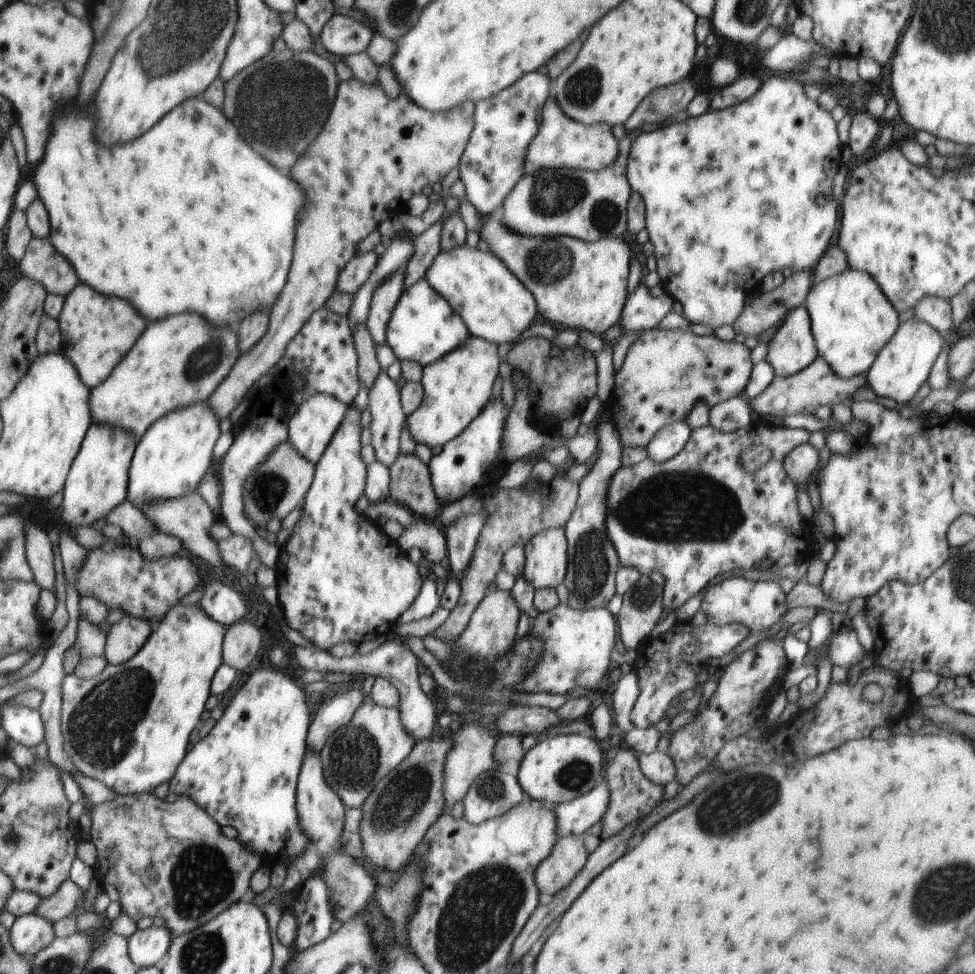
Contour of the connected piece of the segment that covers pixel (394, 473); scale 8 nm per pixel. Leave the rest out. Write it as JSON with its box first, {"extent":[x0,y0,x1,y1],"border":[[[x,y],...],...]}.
{"extent":[388,452,441,520],"border":[[[400,452],[388,468],[391,476],[390,498],[428,520],[433,519],[438,510],[441,511],[430,482],[428,465],[416,454]]]}

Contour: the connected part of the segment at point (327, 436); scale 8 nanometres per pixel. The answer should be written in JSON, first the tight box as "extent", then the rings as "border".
{"extent":[287,393,349,464],"border":[[[310,393],[304,402],[298,406],[295,414],[290,417],[287,424],[288,436],[294,448],[311,463],[316,464],[322,453],[326,450],[328,443],[332,440],[334,432],[345,419],[349,406],[342,401],[336,400],[333,396],[326,393]]]}

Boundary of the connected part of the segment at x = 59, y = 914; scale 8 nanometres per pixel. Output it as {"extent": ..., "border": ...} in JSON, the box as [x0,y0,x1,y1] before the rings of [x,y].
{"extent":[36,880,83,924],"border":[[[65,880],[52,897],[45,898],[36,913],[53,924],[70,915],[77,908],[83,890],[72,880]]]}

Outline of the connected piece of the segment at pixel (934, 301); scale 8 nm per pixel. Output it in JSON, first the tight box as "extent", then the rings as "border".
{"extent":[913,296,953,335],"border":[[[925,296],[913,308],[914,318],[929,324],[941,335],[948,335],[953,328],[952,307],[948,299],[935,296]]]}

